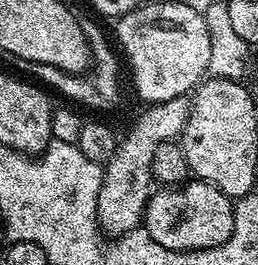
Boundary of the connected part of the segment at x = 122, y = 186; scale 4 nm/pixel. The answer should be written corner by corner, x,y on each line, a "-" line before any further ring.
187,97
162,100
143,107
136,123
128,130
128,135
119,139
114,156
103,163
102,188
98,190
98,212
96,219
101,231
108,236
119,236
137,229
144,221
144,209
154,190
151,160
158,146
163,142
179,139
186,128
188,108

